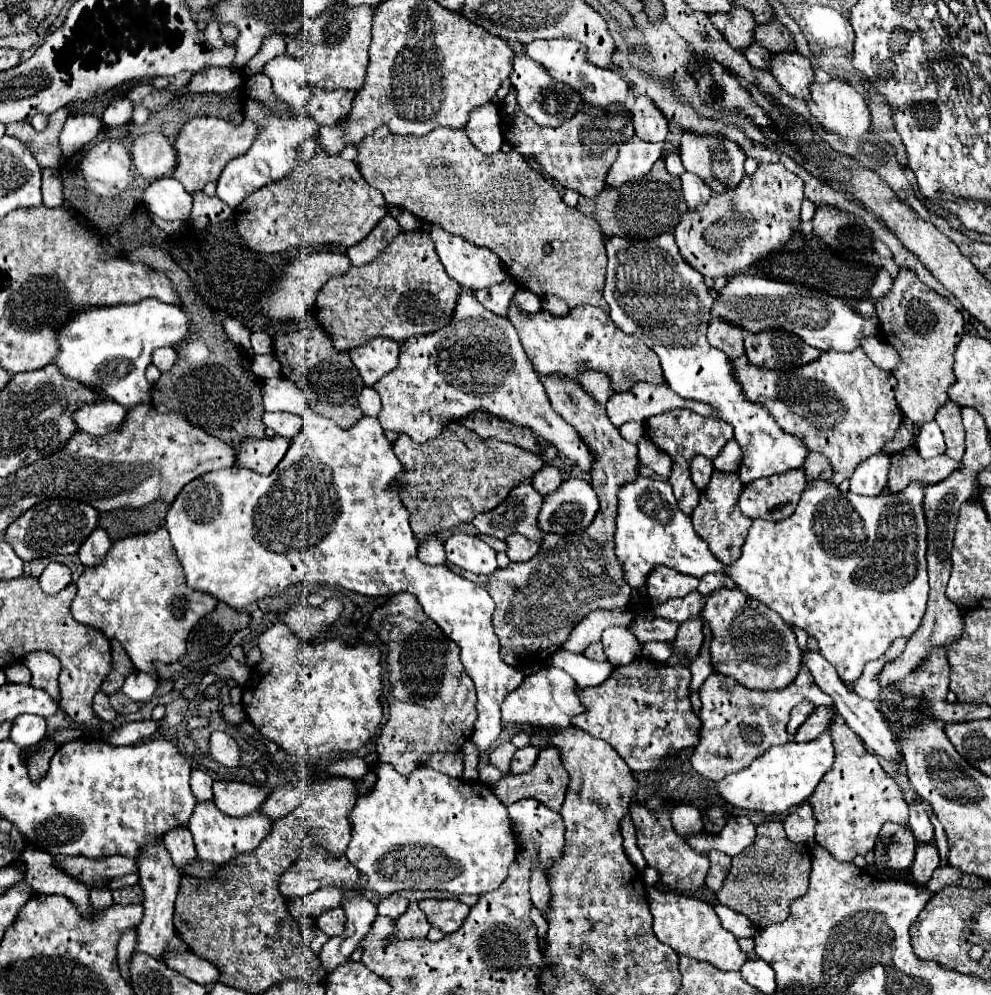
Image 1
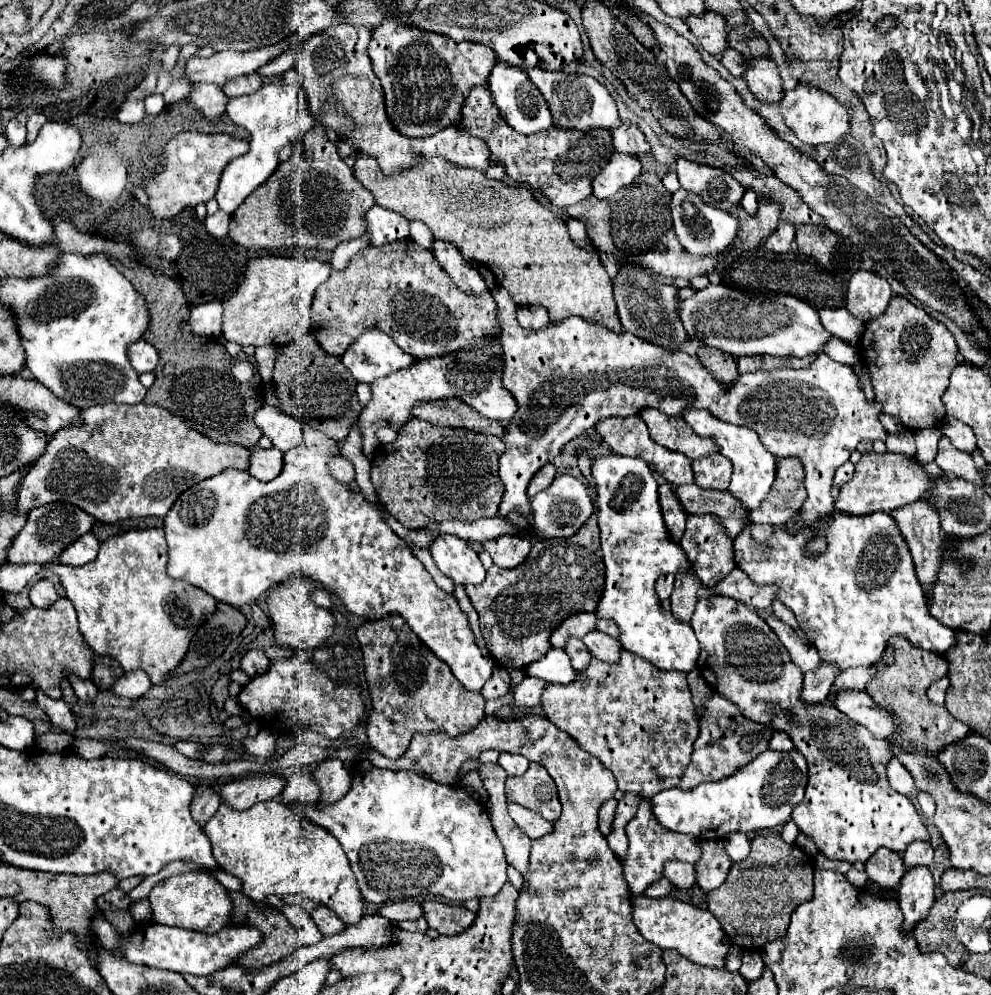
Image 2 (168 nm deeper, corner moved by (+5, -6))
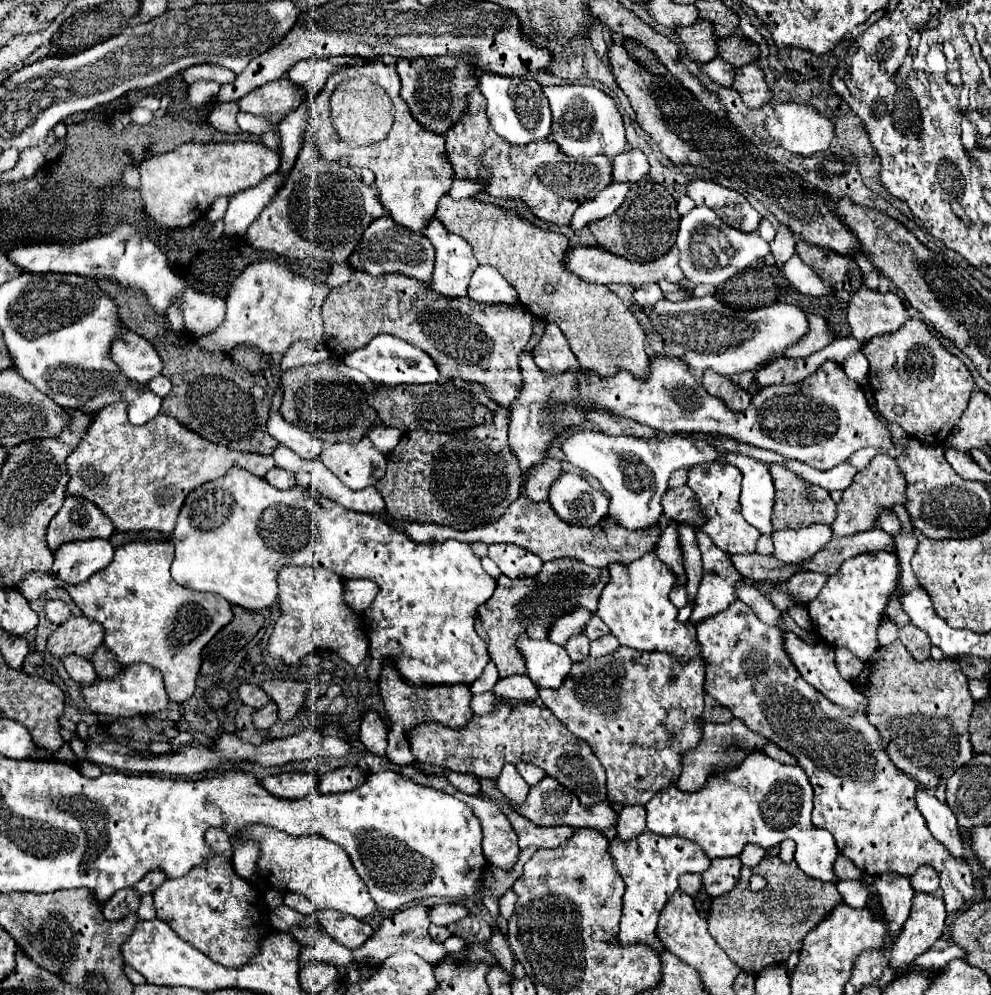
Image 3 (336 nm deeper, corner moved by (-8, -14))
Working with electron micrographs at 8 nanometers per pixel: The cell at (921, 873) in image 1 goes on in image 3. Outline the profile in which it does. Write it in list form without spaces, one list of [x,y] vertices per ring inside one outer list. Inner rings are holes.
[[[915,894],[913,898],[913,910],[903,926],[903,932],[899,934],[899,940],[895,940],[889,956],[891,970],[899,976],[911,968],[915,958],[923,952],[927,952],[937,938],[941,938],[945,928],[945,904],[939,896],[927,896],[927,894]]]

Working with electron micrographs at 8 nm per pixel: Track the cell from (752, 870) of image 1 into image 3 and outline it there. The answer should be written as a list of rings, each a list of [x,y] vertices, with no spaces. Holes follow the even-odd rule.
[[[777,856],[763,858],[755,868],[741,868],[741,876],[737,886],[727,892],[727,896],[719,896],[711,900],[711,912],[709,912],[709,932],[719,942],[719,946],[725,950],[725,954],[747,974],[759,974],[769,964],[781,964],[787,962],[789,954],[795,950],[801,950],[803,938],[811,932],[811,928],[817,928],[817,924],[835,908],[841,904],[841,894],[837,892],[835,884],[819,884],[819,880],[809,880],[799,872],[799,866],[795,862],[783,864]],[[753,874],[759,874],[767,880],[767,888],[761,892],[751,892],[749,878]]]

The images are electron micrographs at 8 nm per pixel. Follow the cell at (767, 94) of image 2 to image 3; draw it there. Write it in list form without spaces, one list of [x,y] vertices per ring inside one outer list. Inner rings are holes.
[[[747,64],[747,66],[737,68],[731,88],[739,92],[741,100],[749,108],[761,108],[763,104],[767,104],[771,100],[771,90],[757,64]]]

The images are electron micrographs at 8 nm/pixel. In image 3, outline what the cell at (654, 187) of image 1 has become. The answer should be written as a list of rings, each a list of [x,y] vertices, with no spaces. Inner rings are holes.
[[[641,180],[631,186],[623,204],[611,216],[595,220],[589,228],[599,246],[609,250],[611,254],[623,256],[631,262],[651,262],[659,256],[665,256],[675,246],[679,226],[679,214],[675,206],[677,202],[663,186],[649,180]]]

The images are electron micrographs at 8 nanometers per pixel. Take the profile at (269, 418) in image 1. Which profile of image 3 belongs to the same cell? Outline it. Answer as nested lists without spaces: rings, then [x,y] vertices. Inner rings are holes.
[[[271,414],[267,422],[267,430],[279,444],[291,448],[295,454],[299,454],[305,460],[317,460],[321,454],[319,438],[311,436],[309,432],[303,432],[295,424],[285,422],[281,414]]]

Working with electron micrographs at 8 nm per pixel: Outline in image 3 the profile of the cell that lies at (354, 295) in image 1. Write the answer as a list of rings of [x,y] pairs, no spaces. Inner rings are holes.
[[[353,272],[347,284],[329,292],[323,302],[321,314],[325,324],[325,342],[335,356],[343,356],[347,352],[363,348],[377,334],[391,334],[411,344],[419,344],[419,348],[427,350],[443,378],[481,384],[487,396],[497,404],[511,404],[521,390],[519,352],[523,352],[525,344],[529,342],[533,324],[533,314],[527,312],[527,308],[509,308],[505,304],[489,306],[475,304],[467,298],[447,298],[437,292],[431,292],[429,284],[419,284],[417,280],[399,274],[383,274],[371,278],[365,272]]]

